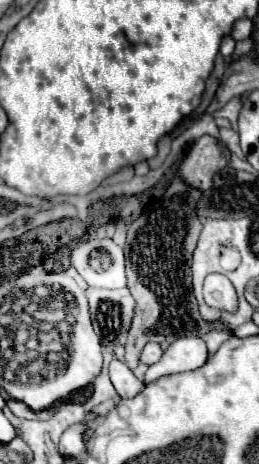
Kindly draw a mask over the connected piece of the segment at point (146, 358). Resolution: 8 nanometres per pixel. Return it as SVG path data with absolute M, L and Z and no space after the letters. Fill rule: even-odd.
M147 344L145 350L143 350L143 354L141 354L141 362L145 362L145 364L155 364L155 362L161 360L161 356L163 356L161 344Z

